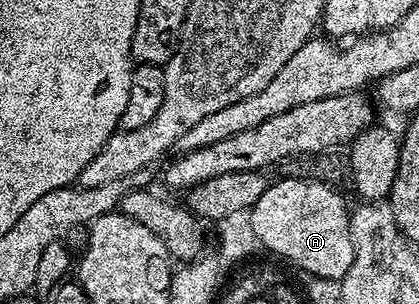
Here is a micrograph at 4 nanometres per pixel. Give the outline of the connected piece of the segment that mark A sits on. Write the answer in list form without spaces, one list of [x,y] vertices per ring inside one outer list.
[[[280,178],[277,181],[277,184],[276,181],[269,183],[265,193],[251,208],[254,232],[261,245],[265,249],[268,247],[274,255],[281,256],[282,259],[289,260],[292,264],[297,264],[301,273],[309,272],[322,278],[343,281],[356,257],[348,221],[349,205],[344,205],[343,198],[336,193],[339,191],[333,185],[291,178]]]

